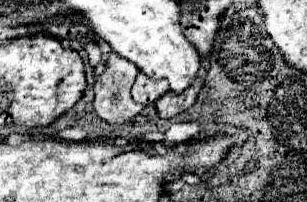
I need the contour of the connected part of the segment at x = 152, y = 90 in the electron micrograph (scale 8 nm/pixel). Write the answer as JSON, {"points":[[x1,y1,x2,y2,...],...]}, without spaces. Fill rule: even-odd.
{"points":[[139,73,135,79,135,85,131,87,131,95,137,103,149,105,149,103,155,103,163,93,167,93,167,89,169,89,167,81,163,81,163,79,155,81,155,79]]}

